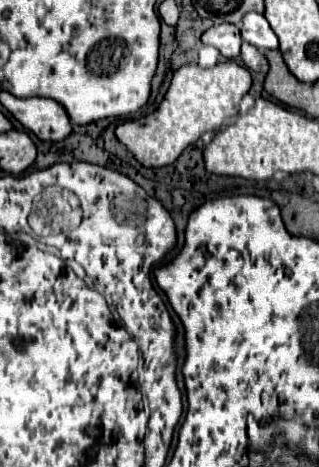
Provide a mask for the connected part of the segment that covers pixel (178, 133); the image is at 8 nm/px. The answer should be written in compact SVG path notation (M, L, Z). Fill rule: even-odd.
M232 60L220 62L214 68L200 68L198 64L186 64L172 76L170 88L164 100L148 122L124 122L116 126L116 138L136 156L146 168L160 168L172 164L186 146L194 144L200 134L220 128L226 120L234 118L240 108L242 96L250 90L252 78L244 66Z

